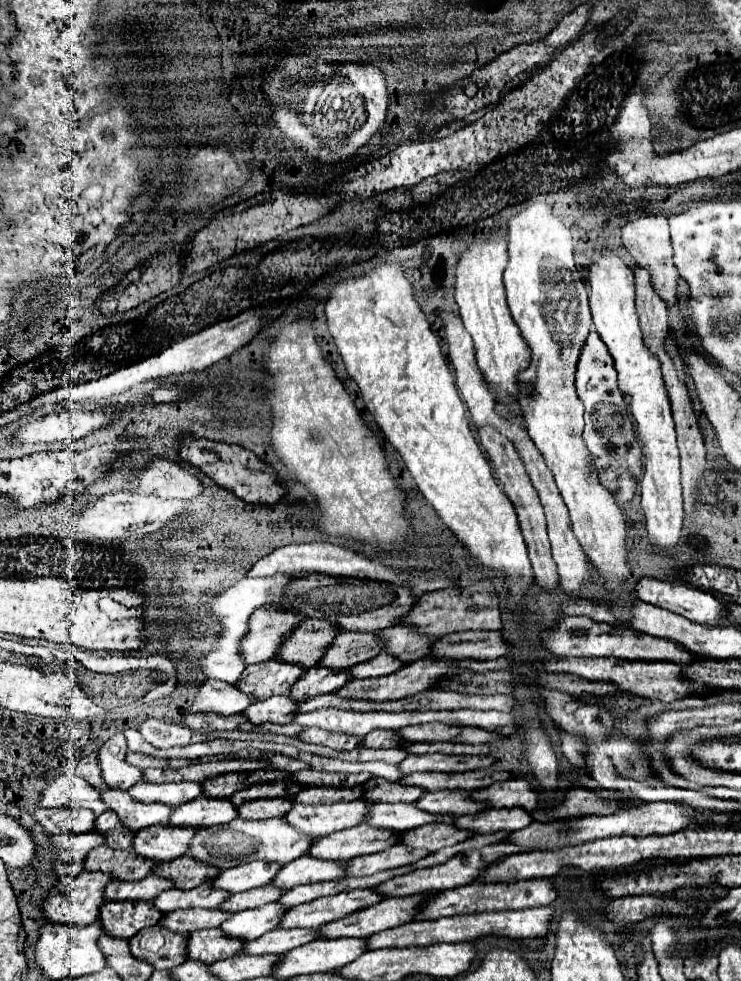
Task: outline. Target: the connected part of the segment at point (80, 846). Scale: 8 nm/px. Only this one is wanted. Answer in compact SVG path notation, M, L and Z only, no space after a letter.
M90 831L82 835L62 833L58 837L52 837L52 843L58 851L58 861L54 865L54 871L58 877L66 877L66 875L78 875L84 871L84 861L88 851L102 845L104 837L98 831Z

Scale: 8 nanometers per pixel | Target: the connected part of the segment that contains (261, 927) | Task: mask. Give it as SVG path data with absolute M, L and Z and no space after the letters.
M270 903L270 905L262 905L258 909L234 913L220 927L226 935L230 935L234 939L250 941L250 939L262 937L262 933L268 933L270 929L276 929L286 911L288 911L288 907L284 907L280 903Z

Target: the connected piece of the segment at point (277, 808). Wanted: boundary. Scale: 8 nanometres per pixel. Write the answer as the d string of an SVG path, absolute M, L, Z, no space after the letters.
M274 797L274 799L254 799L246 801L238 807L240 815L244 819L270 819L270 817L282 817L292 807L292 797Z

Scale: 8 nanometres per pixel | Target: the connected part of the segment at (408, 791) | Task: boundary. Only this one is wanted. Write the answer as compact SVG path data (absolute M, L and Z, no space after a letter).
M372 777L364 785L364 789L366 791L364 791L362 799L370 801L370 803L414 803L414 801L418 801L418 797L424 795L424 789L390 783L384 777Z

